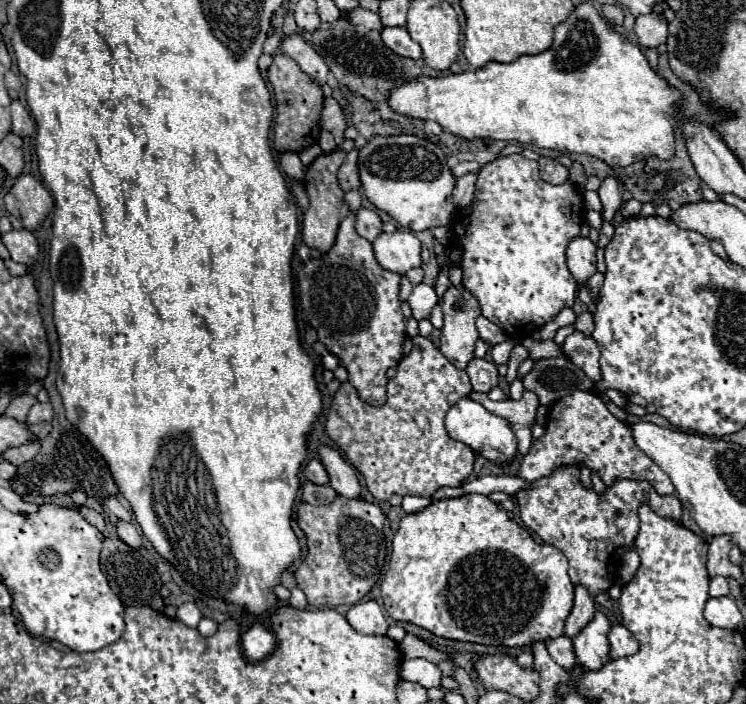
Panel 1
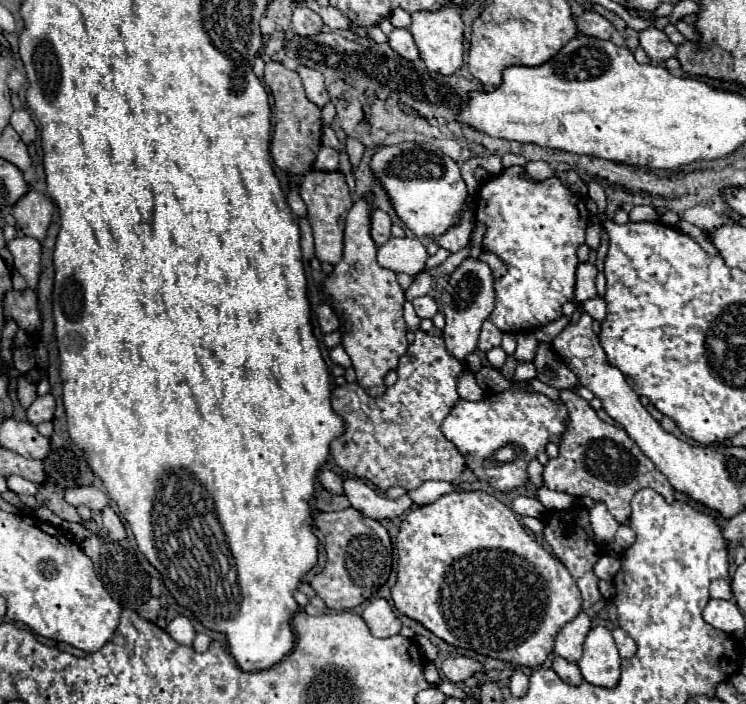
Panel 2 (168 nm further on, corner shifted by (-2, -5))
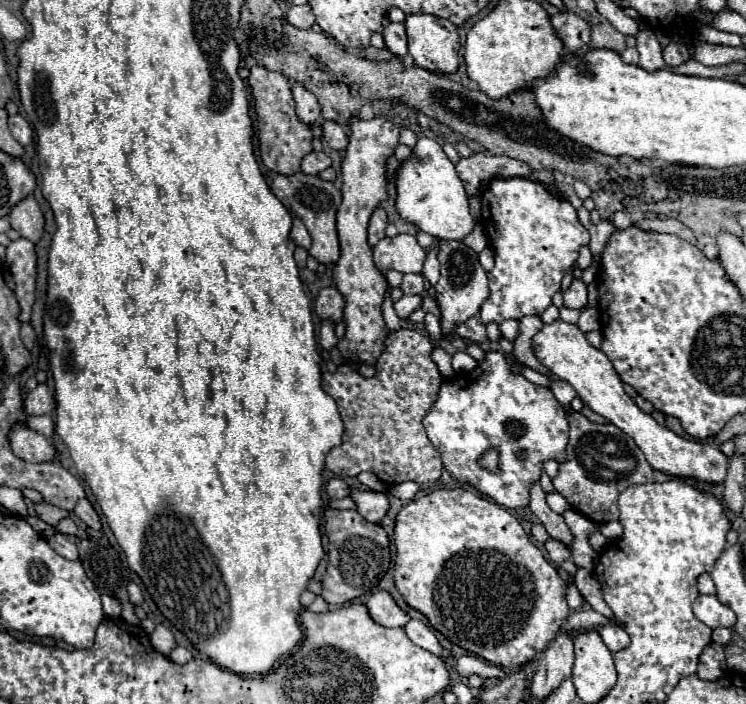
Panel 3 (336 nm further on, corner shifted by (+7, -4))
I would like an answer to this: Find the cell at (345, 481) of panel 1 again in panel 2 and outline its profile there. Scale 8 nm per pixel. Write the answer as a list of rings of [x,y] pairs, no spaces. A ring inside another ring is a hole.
[[[352,477],[344,479],[344,495],[348,497],[348,501],[354,509],[358,509],[362,515],[366,515],[370,519],[378,519],[378,521],[398,517],[412,507],[410,495],[402,495],[400,499],[390,501],[384,495],[376,493],[372,487],[368,487],[364,481],[352,479]]]

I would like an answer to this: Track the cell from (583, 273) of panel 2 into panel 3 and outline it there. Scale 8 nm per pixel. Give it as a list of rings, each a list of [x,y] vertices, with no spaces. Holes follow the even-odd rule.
[[[573,280],[573,284],[563,292],[563,300],[567,308],[585,308],[587,306],[587,286],[581,280]]]

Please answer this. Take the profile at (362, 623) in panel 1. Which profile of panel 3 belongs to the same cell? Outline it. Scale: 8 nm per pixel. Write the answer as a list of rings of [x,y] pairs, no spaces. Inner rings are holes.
[[[387,590],[375,592],[375,594],[369,598],[367,608],[369,608],[371,618],[373,618],[377,624],[387,626],[387,628],[405,626],[405,624],[411,620],[411,616],[397,606],[397,602],[393,600],[393,596],[391,596]]]

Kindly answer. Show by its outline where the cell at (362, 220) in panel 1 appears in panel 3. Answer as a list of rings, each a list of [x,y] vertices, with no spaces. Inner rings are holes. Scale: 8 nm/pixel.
[[[377,208],[369,220],[369,244],[375,246],[381,238],[385,238],[387,228],[387,214],[383,208]]]

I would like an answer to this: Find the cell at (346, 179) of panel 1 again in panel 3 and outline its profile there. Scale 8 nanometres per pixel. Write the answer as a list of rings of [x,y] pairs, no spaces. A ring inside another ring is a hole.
[[[323,120],[321,128],[323,128],[323,140],[327,140],[327,144],[329,144],[333,150],[343,152],[343,150],[347,148],[349,140],[347,140],[347,134],[345,134],[345,130],[343,130],[341,124],[337,124],[337,122],[329,122],[329,120]]]

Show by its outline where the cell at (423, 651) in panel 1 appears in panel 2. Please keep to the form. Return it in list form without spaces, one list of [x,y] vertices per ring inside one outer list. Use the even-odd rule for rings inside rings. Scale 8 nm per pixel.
[[[458,657],[458,659],[446,661],[446,677],[450,681],[466,681],[470,675],[474,675],[480,669],[482,669],[482,665],[468,657]]]

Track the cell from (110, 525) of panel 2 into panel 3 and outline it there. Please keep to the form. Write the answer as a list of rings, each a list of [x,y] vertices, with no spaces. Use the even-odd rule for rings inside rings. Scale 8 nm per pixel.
[[[81,498],[81,500],[77,502],[77,506],[75,506],[75,514],[77,514],[89,528],[93,528],[93,530],[101,530],[101,520],[99,520],[95,508],[91,506],[91,502],[89,502],[87,498]]]

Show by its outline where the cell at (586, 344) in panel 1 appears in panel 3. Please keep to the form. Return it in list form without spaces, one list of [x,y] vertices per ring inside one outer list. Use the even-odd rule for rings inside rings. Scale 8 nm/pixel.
[[[555,320],[551,324],[543,324],[543,328],[533,336],[533,350],[537,360],[549,368],[551,374],[555,374],[561,380],[567,380],[577,396],[587,404],[595,414],[603,416],[607,422],[621,428],[625,434],[629,434],[635,444],[645,454],[651,468],[667,472],[671,476],[679,478],[699,478],[703,482],[723,482],[727,476],[727,456],[709,444],[687,440],[671,432],[669,428],[657,424],[651,414],[645,414],[623,390],[623,382],[619,374],[615,372],[611,360],[597,348],[593,348],[585,334],[563,320]]]

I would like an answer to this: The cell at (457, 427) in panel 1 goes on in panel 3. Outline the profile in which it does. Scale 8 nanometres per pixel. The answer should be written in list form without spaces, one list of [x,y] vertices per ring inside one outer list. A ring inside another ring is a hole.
[[[487,352],[485,360],[479,362],[475,370],[459,375],[460,378],[456,381],[441,384],[435,402],[423,418],[427,436],[441,454],[443,466],[451,478],[471,484],[483,496],[495,500],[499,506],[525,508],[529,504],[529,488],[539,480],[543,472],[543,462],[565,462],[565,446],[569,440],[569,422],[565,410],[549,388],[537,386],[515,372],[503,352]]]

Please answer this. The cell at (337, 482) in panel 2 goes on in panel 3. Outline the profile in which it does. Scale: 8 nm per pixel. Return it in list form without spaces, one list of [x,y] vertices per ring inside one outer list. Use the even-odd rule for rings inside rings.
[[[333,478],[333,480],[329,480],[329,482],[325,484],[325,492],[329,494],[329,498],[345,498],[345,496],[351,494],[351,488],[347,486],[345,480]]]

